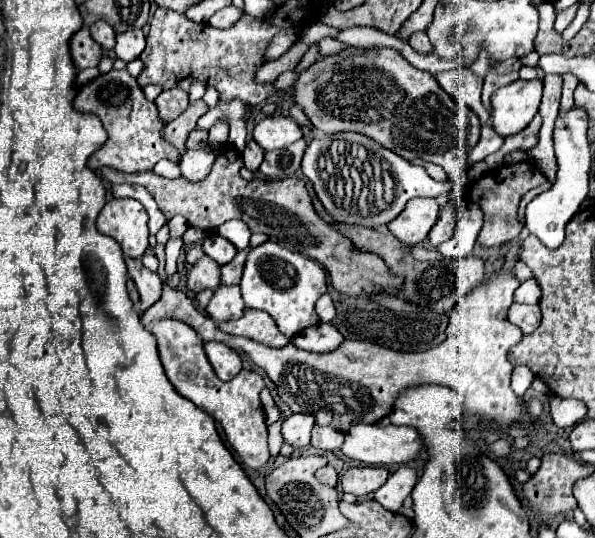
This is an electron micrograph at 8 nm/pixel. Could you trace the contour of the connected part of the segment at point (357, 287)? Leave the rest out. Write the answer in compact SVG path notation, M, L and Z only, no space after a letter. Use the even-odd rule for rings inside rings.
M223 145L221 151L217 153L217 159L209 175L195 183L191 183L183 175L177 179L165 179L161 175L155 175L153 171L129 175L129 173L111 173L109 167L101 167L99 173L111 185L137 183L145 187L151 193L151 197L157 201L167 221L173 215L183 215L191 227L211 231L229 219L241 219L247 223L247 227L253 233L259 231L265 235L275 235L281 241L289 243L289 247L293 247L295 251L323 265L323 269L327 271L331 279L333 289L339 293L353 295L353 297L365 297L369 293L381 293L383 287L401 285L401 279L389 275L387 265L383 263L379 255L369 253L369 251L359 251L353 245L353 241L349 241L345 235L335 231L315 213L307 187L301 179L289 177L281 181L261 181L261 179L245 181L239 175L241 167L243 167L241 153L235 147ZM203 225L217 225L217 227L203 227Z

